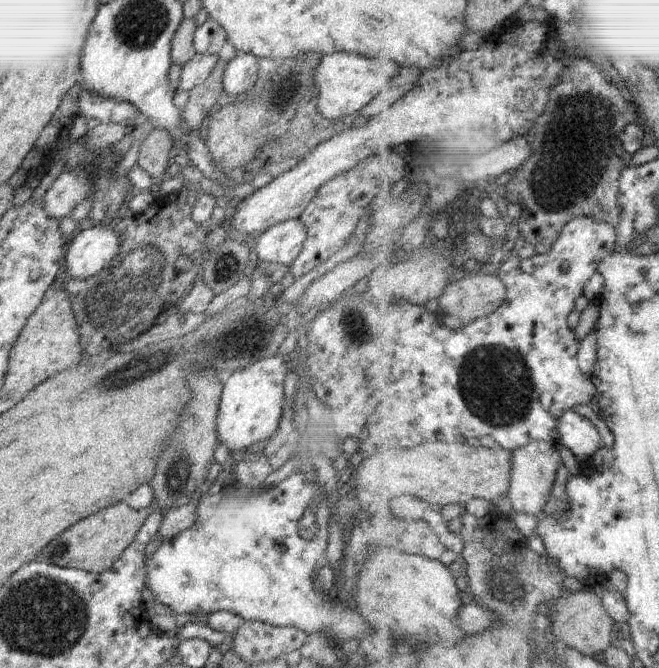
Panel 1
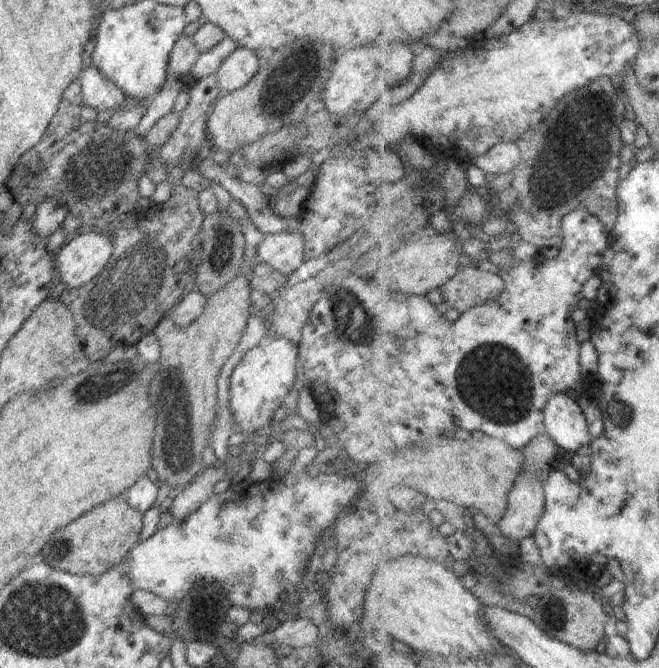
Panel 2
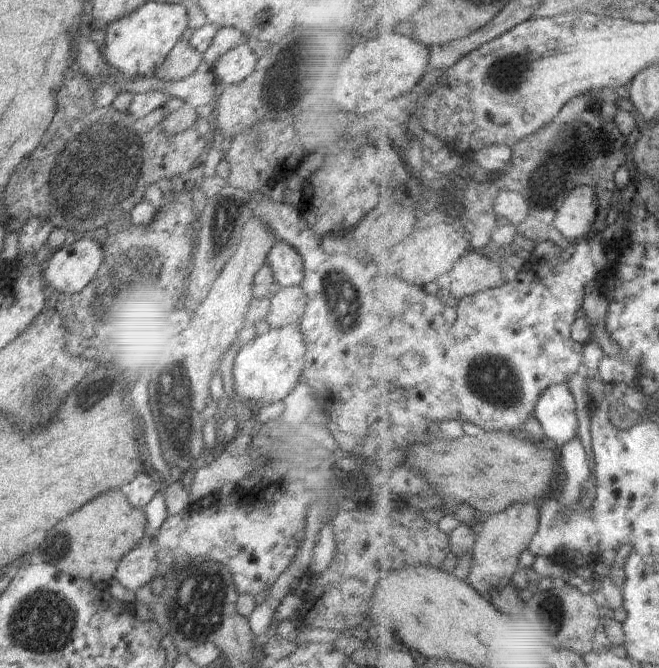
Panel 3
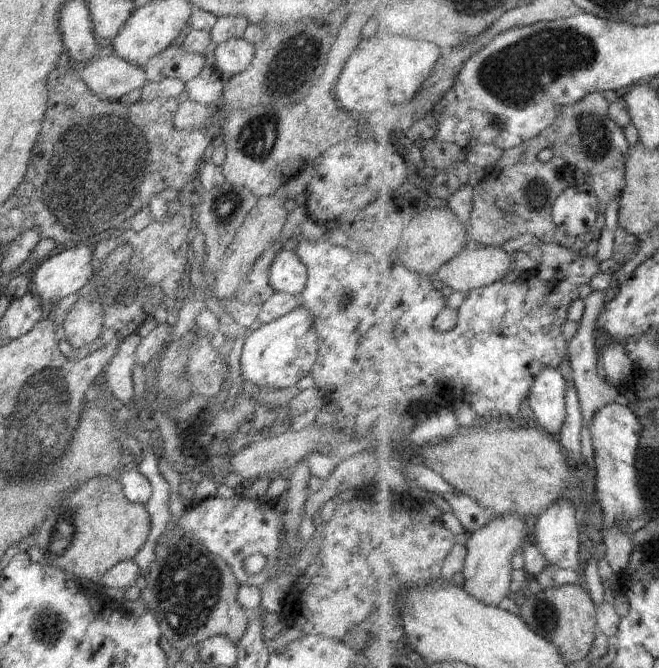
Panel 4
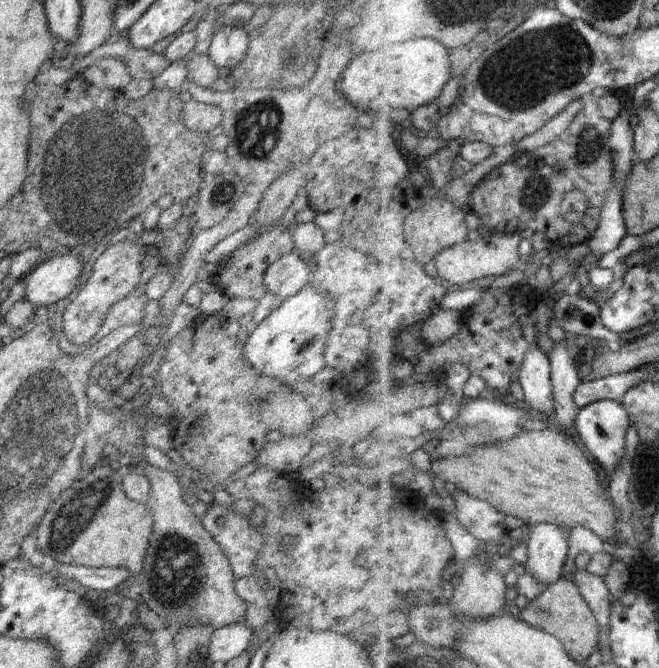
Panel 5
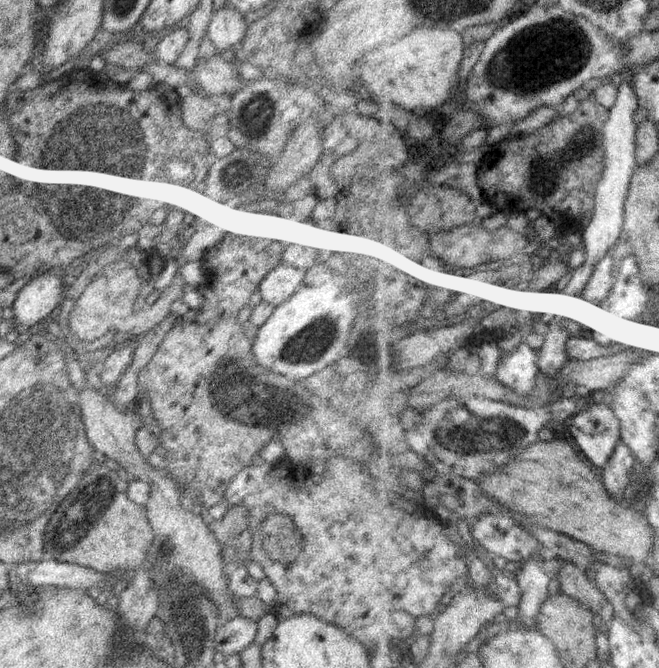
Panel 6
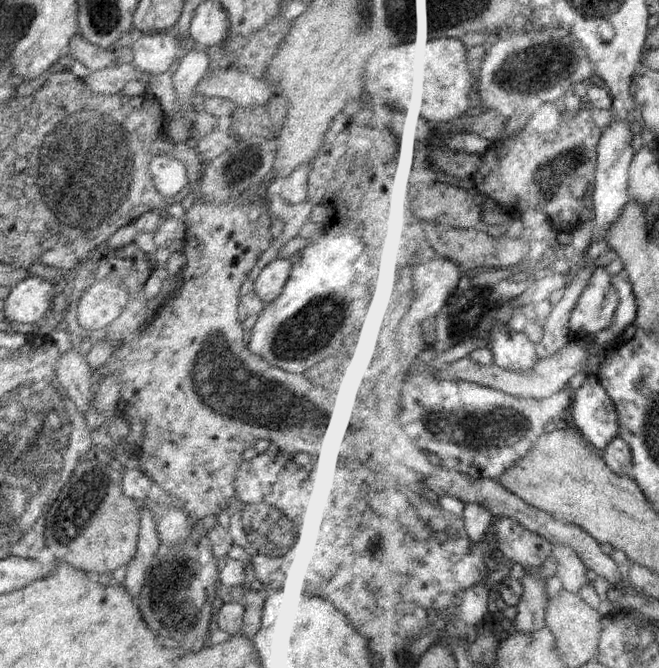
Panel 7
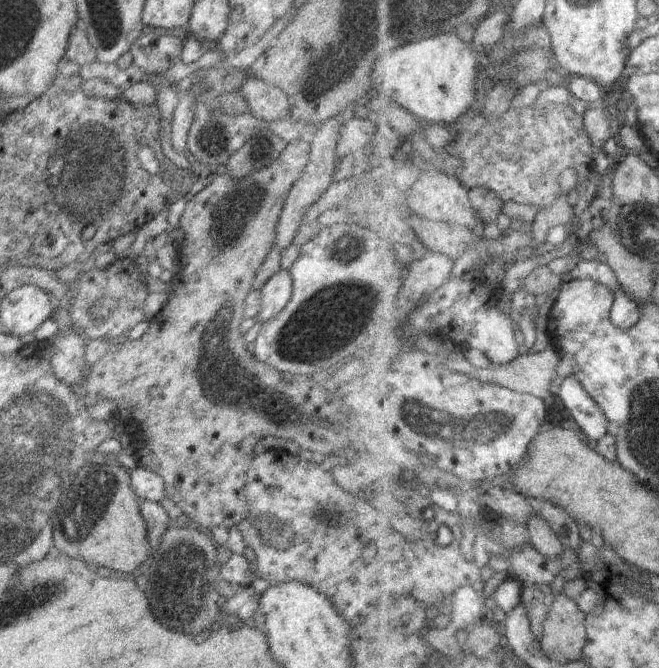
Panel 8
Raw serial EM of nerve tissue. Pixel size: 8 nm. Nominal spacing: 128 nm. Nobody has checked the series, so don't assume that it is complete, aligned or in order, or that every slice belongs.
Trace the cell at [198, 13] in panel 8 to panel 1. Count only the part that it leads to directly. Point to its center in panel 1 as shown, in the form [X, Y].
[241, 74]

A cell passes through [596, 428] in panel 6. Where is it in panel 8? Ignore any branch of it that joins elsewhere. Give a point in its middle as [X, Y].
[591, 416]

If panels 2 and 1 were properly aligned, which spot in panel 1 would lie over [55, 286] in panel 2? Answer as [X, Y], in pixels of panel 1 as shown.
[55, 286]

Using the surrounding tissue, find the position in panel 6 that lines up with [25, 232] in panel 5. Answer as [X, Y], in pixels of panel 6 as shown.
[24, 238]

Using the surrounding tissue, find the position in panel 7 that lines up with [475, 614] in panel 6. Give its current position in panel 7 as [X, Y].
[480, 611]

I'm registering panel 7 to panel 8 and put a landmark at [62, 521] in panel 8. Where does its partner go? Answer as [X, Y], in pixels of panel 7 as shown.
[55, 520]

